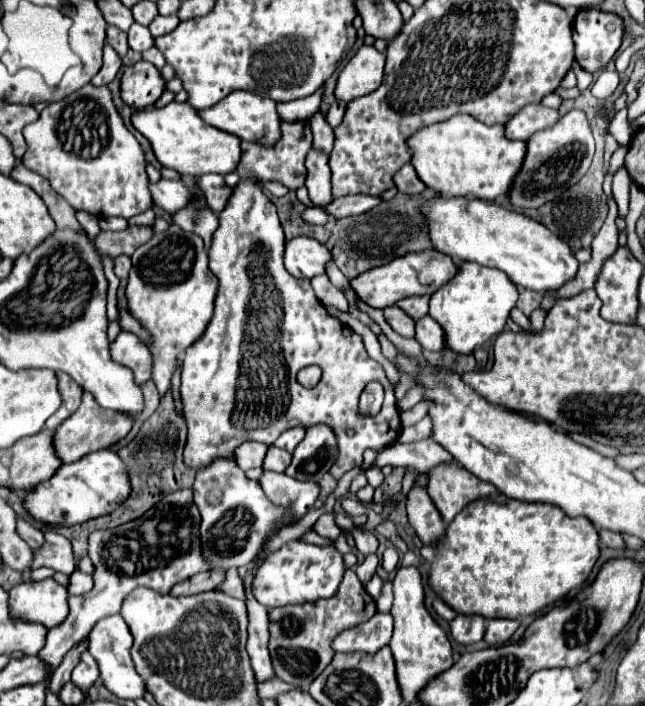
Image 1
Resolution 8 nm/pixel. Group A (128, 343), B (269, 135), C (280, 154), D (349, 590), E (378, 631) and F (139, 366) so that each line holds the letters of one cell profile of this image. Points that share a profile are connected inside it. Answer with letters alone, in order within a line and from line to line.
A F
B
C
D
E

